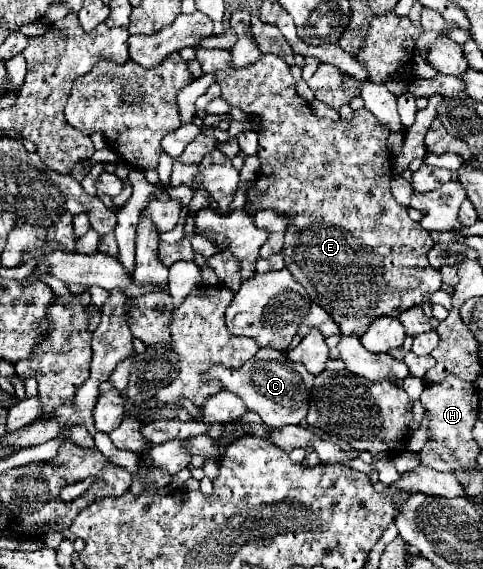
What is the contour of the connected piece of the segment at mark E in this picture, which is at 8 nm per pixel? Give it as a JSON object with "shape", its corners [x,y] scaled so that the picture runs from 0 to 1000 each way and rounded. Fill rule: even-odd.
{"shape":[[[404,84],[404,95],[408,95],[408,109],[416,112],[420,127],[441,127],[449,134],[449,148],[458,151],[458,172],[474,186],[499,190],[524,214],[536,218],[536,232],[532,232],[536,236],[536,267],[532,267],[532,274],[540,281],[540,295],[536,295],[532,316],[507,337],[507,348],[511,348],[507,373],[524,383],[536,369],[569,369],[573,376],[582,376],[582,380],[590,380],[598,387],[598,401],[594,401],[594,411],[590,411],[590,429],[586,429],[586,439],[582,439],[582,450],[590,453],[590,471],[636,510],[644,527],[652,534],[660,534],[660,538],[669,538],[689,555],[689,562],[706,576],[706,587],[739,587],[739,591],[747,591],[747,587],[756,587],[756,580],[764,576],[764,566],[772,566],[772,559],[826,555],[843,541],[888,527],[888,520],[913,506],[913,482],[905,475],[896,475],[888,467],[888,457],[884,457],[884,443],[896,432],[892,411],[884,404],[876,404],[867,390],[851,387],[847,376],[843,376],[843,366],[830,362],[826,355],[818,355],[818,348],[810,341],[805,320],[814,313],[814,285],[810,285],[814,278],[810,278],[810,271],[805,271],[805,264],[797,257],[805,228],[797,228],[797,221],[781,221],[772,200],[764,200],[764,193],[756,193],[756,190],[735,193],[731,207],[723,214],[718,211],[698,211],[694,214],[694,211],[681,211],[681,207],[652,204],[644,197],[644,190],[640,190],[640,179],[615,165],[611,137],[602,134],[602,120],[590,112],[586,102],[578,102],[569,95],[549,95],[532,112],[511,116],[511,120],[495,120],[495,123],[478,120],[478,91],[474,88]]]}

